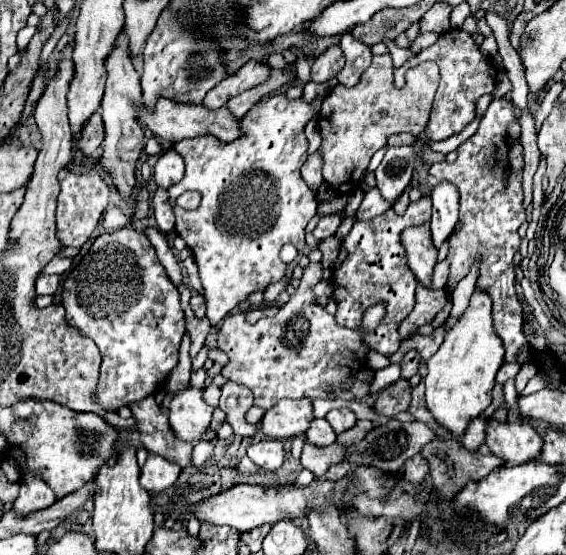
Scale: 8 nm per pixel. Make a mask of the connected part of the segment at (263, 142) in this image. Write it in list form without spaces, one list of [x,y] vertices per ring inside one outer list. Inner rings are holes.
[[[280,93],[280,95],[272,95],[272,97],[264,99],[264,101],[258,101],[258,103],[246,113],[246,117],[240,121],[240,123],[244,125],[244,137],[240,137],[240,141],[222,143],[222,141],[216,141],[216,137],[198,137],[196,141],[180,141],[180,143],[174,145],[174,149],[176,149],[176,151],[184,157],[184,161],[186,161],[186,175],[184,175],[184,179],[182,179],[180,183],[176,183],[176,185],[172,185],[172,187],[168,189],[170,201],[176,201],[176,197],[182,195],[184,191],[198,191],[198,193],[202,195],[202,201],[200,201],[200,205],[198,205],[198,209],[196,209],[194,213],[186,213],[186,209],[176,207],[176,205],[174,205],[174,211],[176,211],[176,233],[178,233],[178,235],[186,241],[186,245],[190,247],[190,251],[192,251],[192,255],[194,255],[194,261],[196,261],[196,265],[198,265],[198,271],[200,271],[200,279],[202,279],[202,285],[204,285],[204,291],[206,291],[206,307],[208,307],[208,309],[206,309],[206,317],[210,319],[212,327],[216,327],[238,303],[246,301],[246,297],[248,297],[250,293],[254,293],[254,291],[264,291],[270,283],[276,283],[276,281],[280,281],[280,279],[286,275],[286,263],[280,259],[280,249],[282,249],[282,245],[292,243],[300,253],[302,253],[302,249],[306,247],[306,241],[304,241],[304,227],[306,227],[308,221],[316,215],[318,199],[316,199],[316,195],[314,195],[312,191],[308,191],[308,185],[304,185],[304,179],[300,177],[300,167],[302,167],[302,163],[306,161],[306,149],[308,149],[308,141],[306,141],[306,137],[304,137],[304,127],[306,127],[306,123],[308,123],[314,115],[316,115],[314,107],[312,107],[310,103],[306,103],[304,99],[294,99],[294,101],[290,101],[290,99],[286,99],[284,93]],[[228,189],[230,189],[230,213],[218,213],[218,211],[220,211],[220,199],[222,199],[222,195],[224,195]]]

